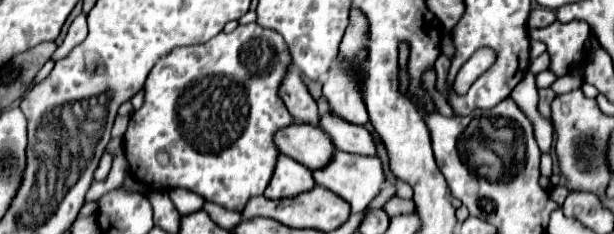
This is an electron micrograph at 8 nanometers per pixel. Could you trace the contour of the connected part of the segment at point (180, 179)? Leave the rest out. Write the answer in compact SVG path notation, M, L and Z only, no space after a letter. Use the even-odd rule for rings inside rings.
M256 23L238 25L232 33L220 33L204 45L174 49L152 67L144 85L144 105L132 115L124 133L124 153L132 177L150 189L184 187L206 201L242 213L248 199L262 195L270 183L278 159L274 133L296 123L278 97L278 87L290 65L282 35Z

